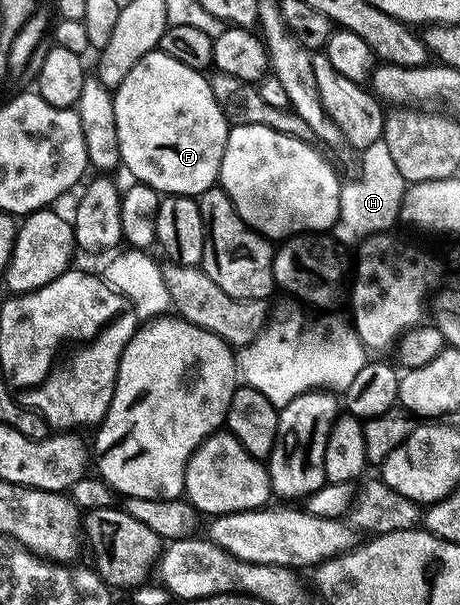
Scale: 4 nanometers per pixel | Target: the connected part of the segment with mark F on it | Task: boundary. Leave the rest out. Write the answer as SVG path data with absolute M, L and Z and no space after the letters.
M155 49L144 57L140 57L140 61L136 61L136 65L132 65L128 77L124 77L122 84L113 92L113 98L121 166L123 168L127 167L134 174L133 178L137 182L156 189L162 195L189 195L191 197L202 195L209 187L215 186L219 182L218 174L224 157L224 145L228 141L228 133L231 126L226 122L224 113L220 113L220 105L216 105L216 97L212 97L210 80L203 72L196 69L188 69L188 65L180 65L180 61L176 61L176 57L168 57L168 53L164 53L161 49Z

